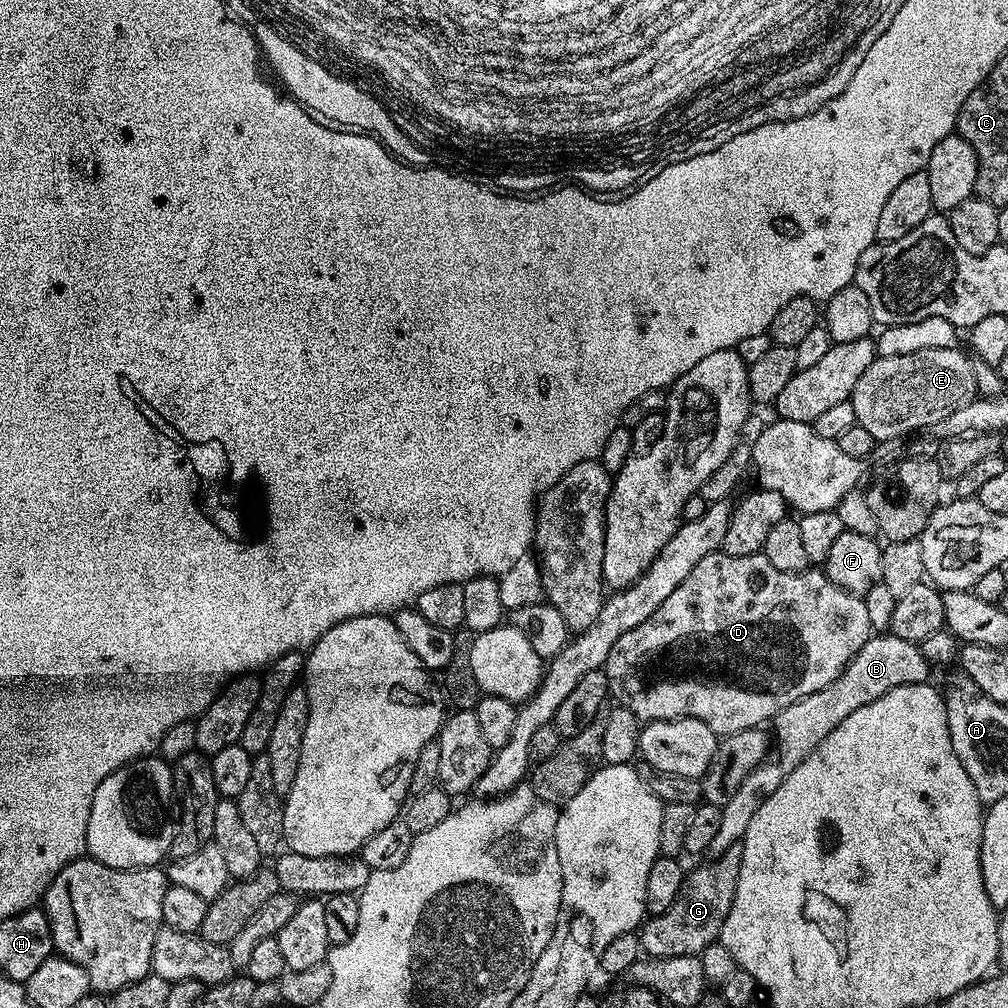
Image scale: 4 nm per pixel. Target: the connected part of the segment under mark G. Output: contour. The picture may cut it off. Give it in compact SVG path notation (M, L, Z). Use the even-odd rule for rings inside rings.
M743 843L735 844L726 850L726 854L711 859L710 864L704 864L693 872L691 869L685 875L682 890L678 890L678 898L674 898L670 910L645 919L638 932L645 957L661 960L675 956L699 956L706 946L719 941L722 922L726 922L726 914L730 914L734 890L738 890L743 849Z

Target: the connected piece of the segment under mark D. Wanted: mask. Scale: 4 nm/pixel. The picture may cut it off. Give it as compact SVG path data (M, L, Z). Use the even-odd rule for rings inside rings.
M723 550L711 552L706 554L706 558L702 558L702 562L698 562L698 566L694 566L694 570L690 570L690 574L686 574L686 578L674 590L674 594L670 594L670 598L666 598L666 602L662 602L662 606L658 606L658 610L654 610L654 614L650 614L646 622L642 622L642 626L634 626L634 630L622 634L622 638L614 642L614 650L610 650L603 672L608 676L611 695L620 696L619 703L631 710L642 722L680 720L684 716L692 716L696 720L704 720L706 726L710 726L710 730L716 733L717 737L738 734L738 730L767 725L767 720L769 723L783 708L806 698L806 694L814 694L830 686L834 678L842 674L842 670L874 634L864 599L865 597L856 596L852 592L842 590L842 586L830 582L827 574L816 566L803 572L786 573L778 570L763 552L745 556L735 556Z

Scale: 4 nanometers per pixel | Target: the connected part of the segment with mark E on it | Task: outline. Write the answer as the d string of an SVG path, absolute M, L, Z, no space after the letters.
M959 347L946 350L918 350L918 354L902 354L901 356L877 355L876 360L862 378L858 378L858 386L854 386L851 402L854 406L856 423L873 435L876 442L886 440L899 441L907 432L916 432L919 428L931 429L940 424L954 410L962 410L971 400L977 399L978 393L974 382L972 360L960 353Z

